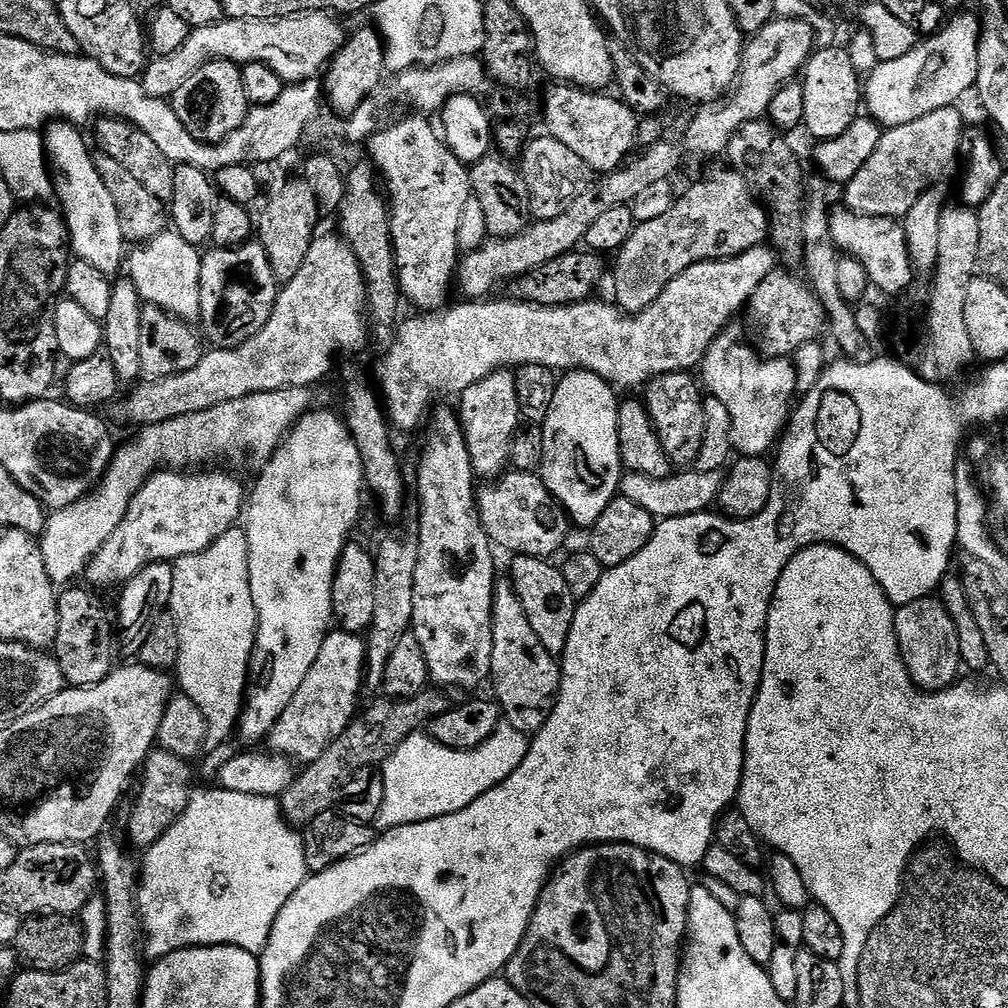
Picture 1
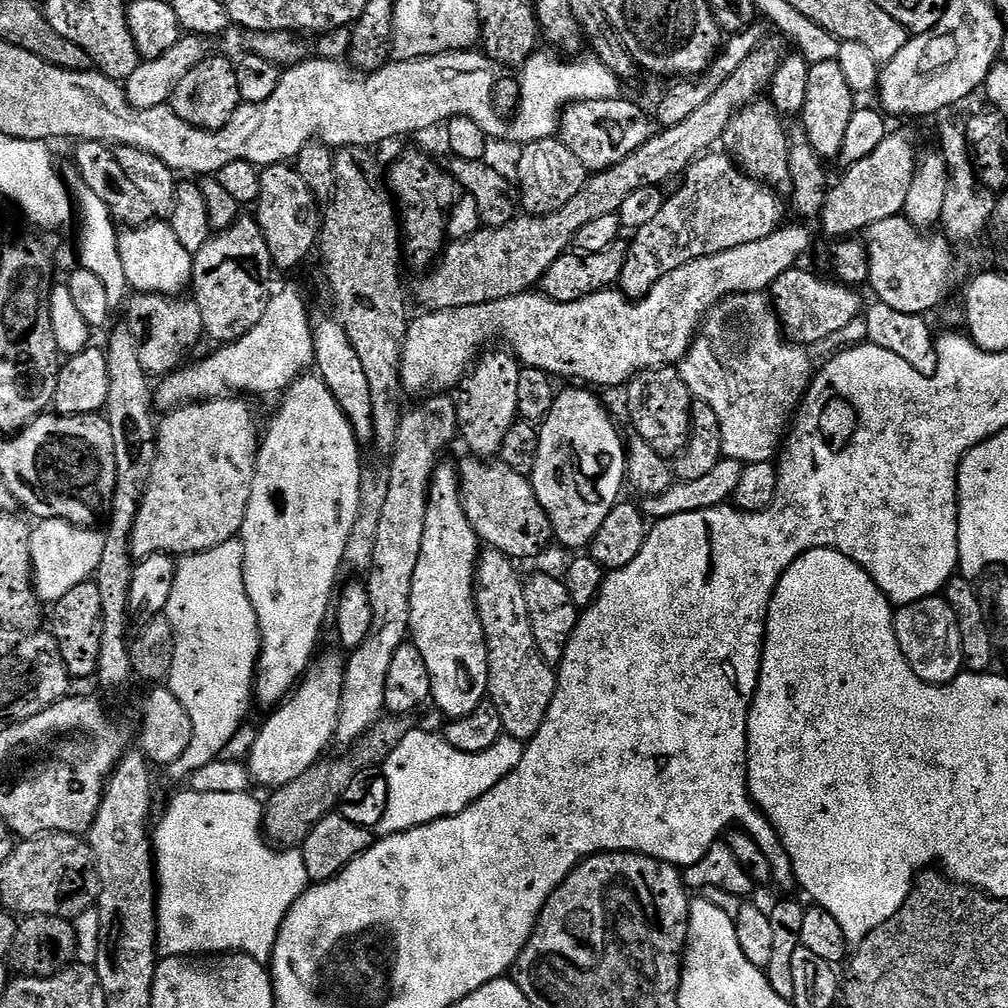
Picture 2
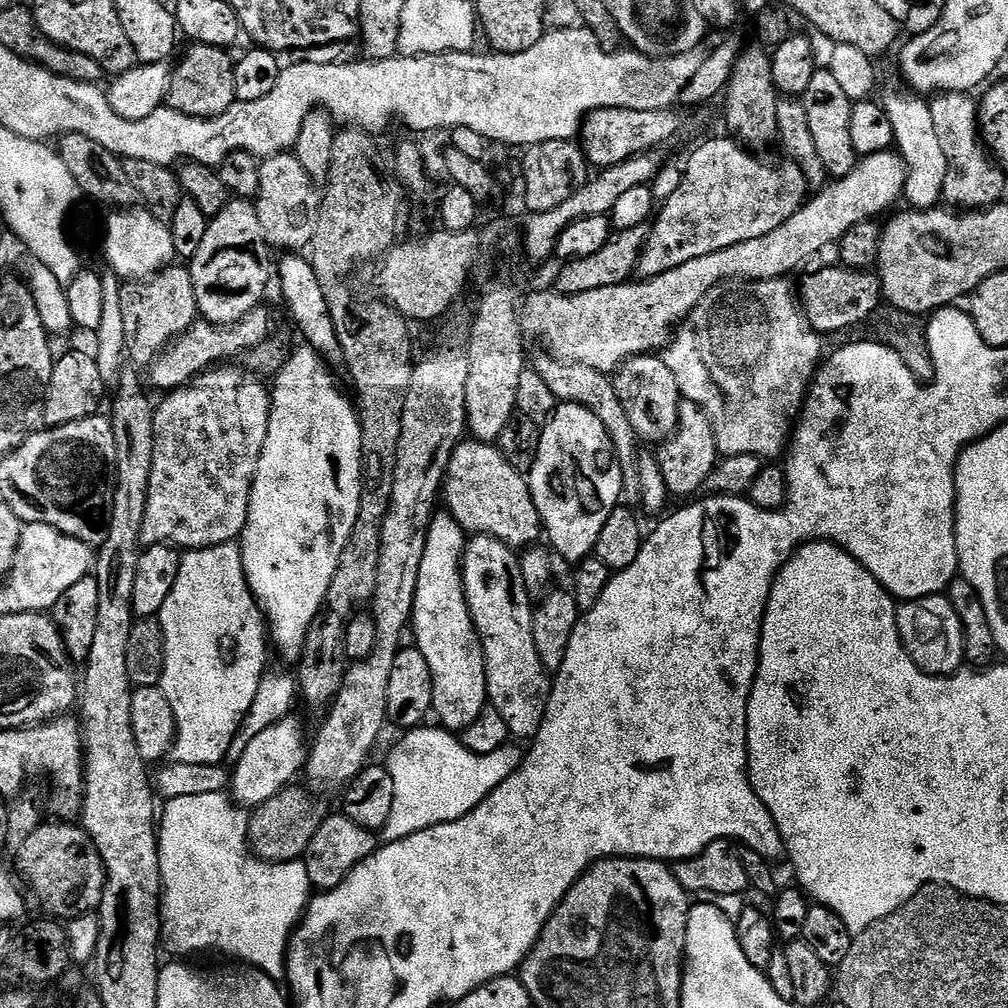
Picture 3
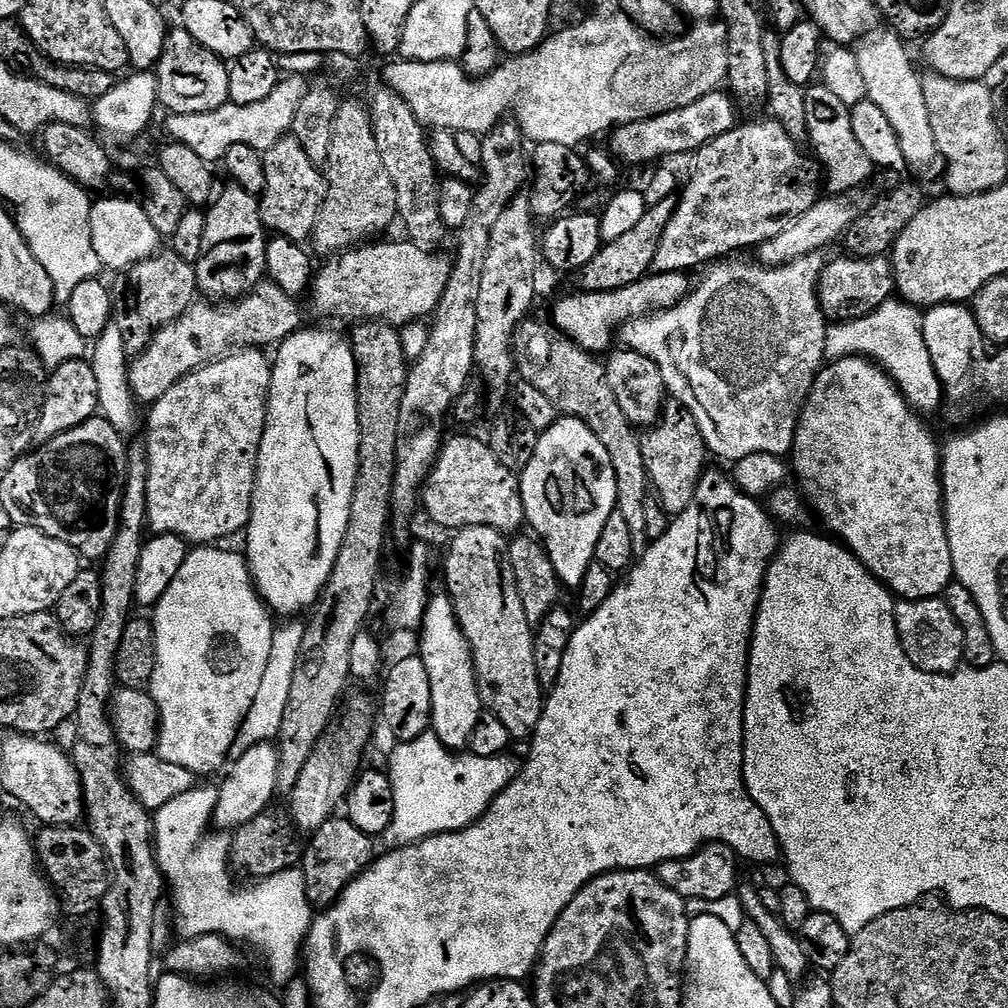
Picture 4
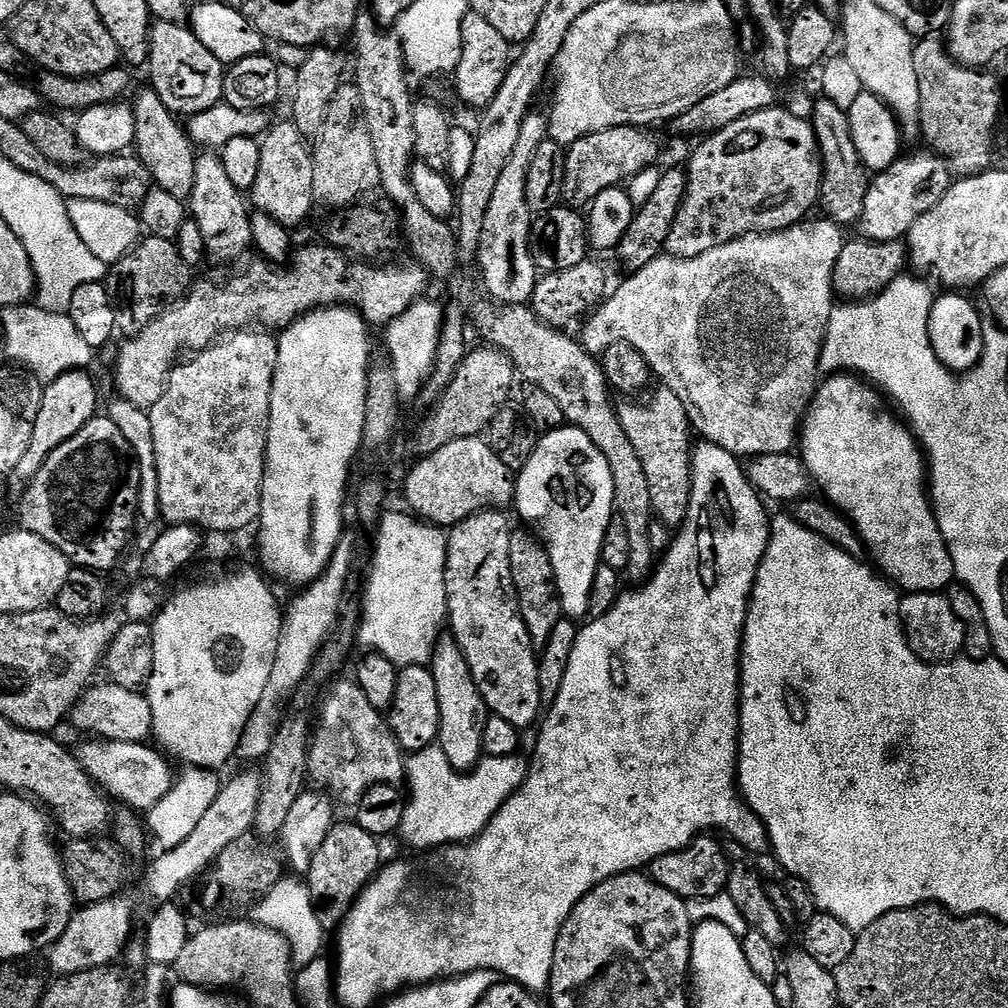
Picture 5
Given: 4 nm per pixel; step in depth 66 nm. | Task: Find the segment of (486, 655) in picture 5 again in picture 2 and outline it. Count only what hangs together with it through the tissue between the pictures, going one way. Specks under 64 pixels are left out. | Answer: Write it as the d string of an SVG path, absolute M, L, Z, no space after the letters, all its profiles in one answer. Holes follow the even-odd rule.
M485 547L476 563L476 609L480 615L482 628L488 639L488 694L487 699L498 706L498 714L502 714L502 726L507 735L515 740L525 742L533 740L542 730L542 722L546 722L546 714L552 705L556 693L556 677L553 665L547 664L534 642L534 634L530 626L530 614L526 606L524 593L525 581L520 580L520 572L512 557L502 550Z

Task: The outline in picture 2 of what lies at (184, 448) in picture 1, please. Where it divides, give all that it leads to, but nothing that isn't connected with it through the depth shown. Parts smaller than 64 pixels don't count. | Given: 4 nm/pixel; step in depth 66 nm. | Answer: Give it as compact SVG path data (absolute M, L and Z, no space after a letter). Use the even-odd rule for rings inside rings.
M42 520L32 528L30 538L30 554L32 555L32 586L37 596L45 605L51 606L64 597L74 586L93 579L98 570L98 562L102 562L102 546L104 545L103 531L96 532L95 527L80 528L65 520Z

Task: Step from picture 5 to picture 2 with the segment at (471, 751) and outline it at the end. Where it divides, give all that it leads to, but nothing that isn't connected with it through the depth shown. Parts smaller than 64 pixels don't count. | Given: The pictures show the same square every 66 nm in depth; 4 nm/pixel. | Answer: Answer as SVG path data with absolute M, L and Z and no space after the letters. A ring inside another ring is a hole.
M441 462L436 465L428 487L426 506L426 531L422 533L422 554L414 570L414 586L410 586L411 643L418 646L430 670L431 703L440 707L448 720L457 720L478 710L488 694L488 639L476 609L476 563L480 560L482 541L476 534L472 519L464 506L462 477L457 465Z

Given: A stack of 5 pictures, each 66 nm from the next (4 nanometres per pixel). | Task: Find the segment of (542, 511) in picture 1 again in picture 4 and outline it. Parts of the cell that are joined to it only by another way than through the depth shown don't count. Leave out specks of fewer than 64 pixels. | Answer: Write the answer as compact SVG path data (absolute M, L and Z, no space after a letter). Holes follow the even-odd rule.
M476 436L445 439L436 467L422 489L422 508L434 523L451 530L490 526L505 534L516 534L526 524L519 475L506 470L492 447Z

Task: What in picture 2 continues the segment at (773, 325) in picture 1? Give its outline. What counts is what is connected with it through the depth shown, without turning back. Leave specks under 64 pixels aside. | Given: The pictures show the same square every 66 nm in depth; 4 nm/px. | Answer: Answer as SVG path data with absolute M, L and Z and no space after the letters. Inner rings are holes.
M804 266L786 270L773 282L770 289L772 307L784 325L784 331L789 340L810 346L822 338L830 337L844 326L858 319L865 311L866 303L859 296L855 287L837 282L835 279L819 280L812 272L807 272Z

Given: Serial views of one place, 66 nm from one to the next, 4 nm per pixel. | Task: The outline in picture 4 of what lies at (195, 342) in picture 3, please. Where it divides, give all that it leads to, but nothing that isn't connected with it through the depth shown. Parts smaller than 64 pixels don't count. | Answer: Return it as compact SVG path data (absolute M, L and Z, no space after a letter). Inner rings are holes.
M261 282L254 291L231 302L197 302L174 322L160 328L154 334L150 346L131 361L129 385L141 405L151 406L159 402L162 394L191 372L205 368L237 350L268 347L283 344L288 336L300 331L300 303L271 282Z

